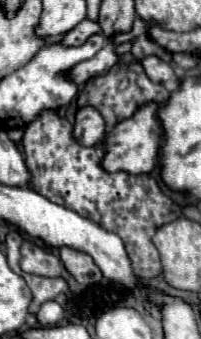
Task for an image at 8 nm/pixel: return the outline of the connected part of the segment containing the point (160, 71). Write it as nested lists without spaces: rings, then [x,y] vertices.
[[[145,57],[141,63],[143,63],[143,67],[145,67],[145,73],[151,77],[151,81],[155,81],[155,83],[177,81],[177,83],[179,83],[179,77],[177,77],[177,73],[171,69],[171,65],[165,63],[165,61],[161,61],[159,57]]]

